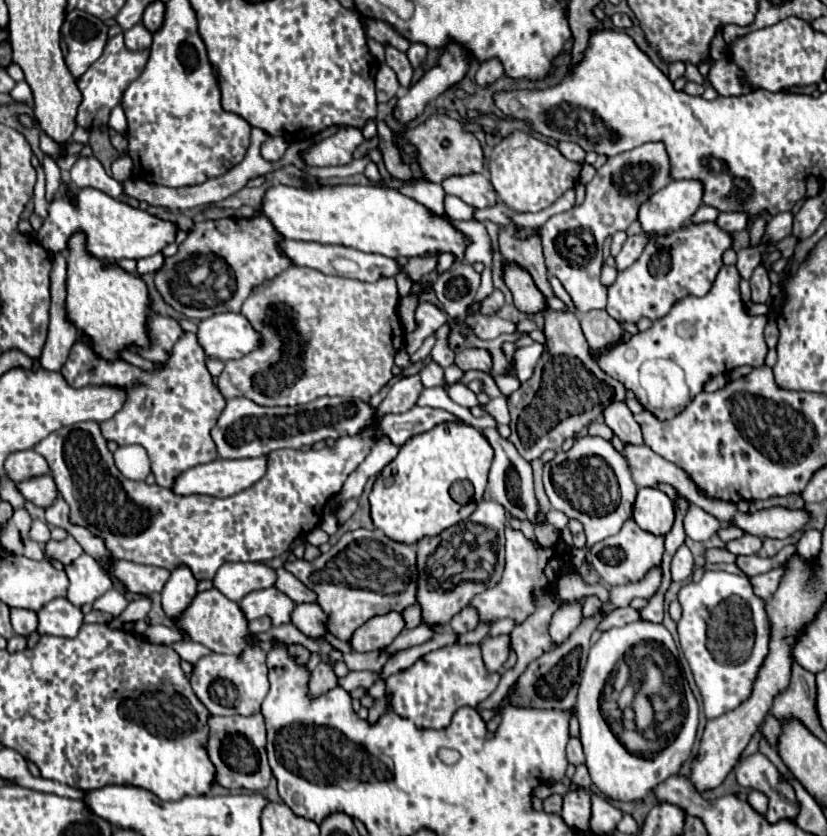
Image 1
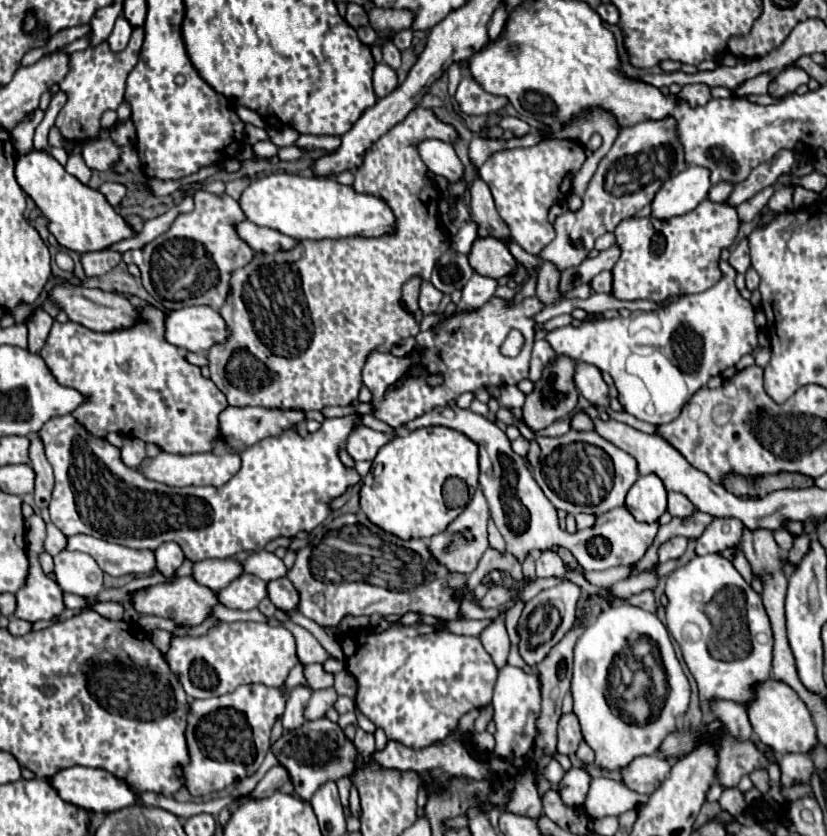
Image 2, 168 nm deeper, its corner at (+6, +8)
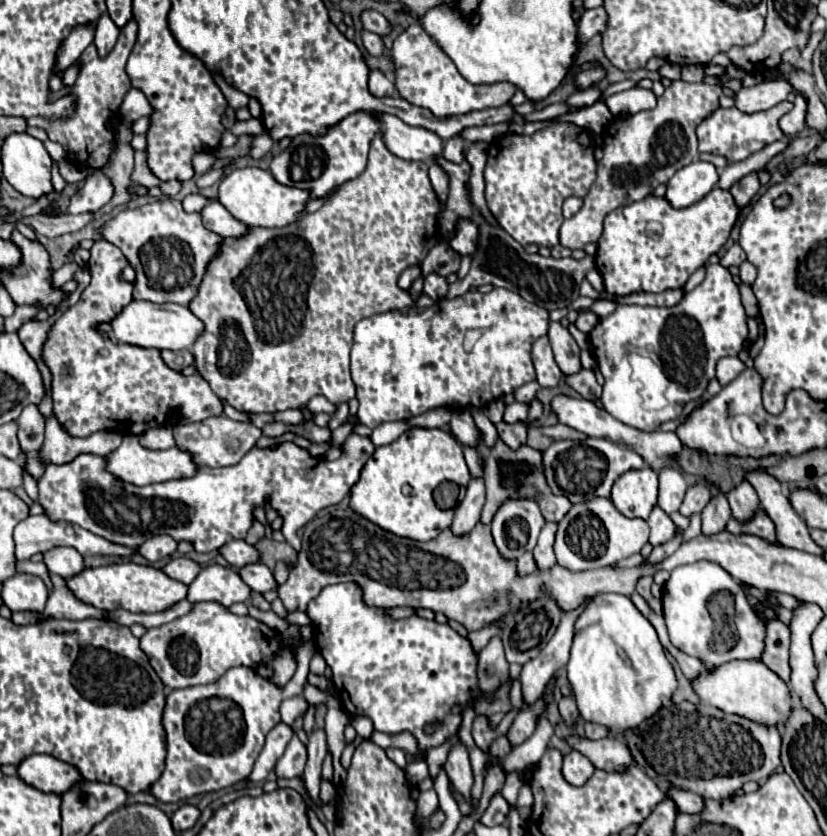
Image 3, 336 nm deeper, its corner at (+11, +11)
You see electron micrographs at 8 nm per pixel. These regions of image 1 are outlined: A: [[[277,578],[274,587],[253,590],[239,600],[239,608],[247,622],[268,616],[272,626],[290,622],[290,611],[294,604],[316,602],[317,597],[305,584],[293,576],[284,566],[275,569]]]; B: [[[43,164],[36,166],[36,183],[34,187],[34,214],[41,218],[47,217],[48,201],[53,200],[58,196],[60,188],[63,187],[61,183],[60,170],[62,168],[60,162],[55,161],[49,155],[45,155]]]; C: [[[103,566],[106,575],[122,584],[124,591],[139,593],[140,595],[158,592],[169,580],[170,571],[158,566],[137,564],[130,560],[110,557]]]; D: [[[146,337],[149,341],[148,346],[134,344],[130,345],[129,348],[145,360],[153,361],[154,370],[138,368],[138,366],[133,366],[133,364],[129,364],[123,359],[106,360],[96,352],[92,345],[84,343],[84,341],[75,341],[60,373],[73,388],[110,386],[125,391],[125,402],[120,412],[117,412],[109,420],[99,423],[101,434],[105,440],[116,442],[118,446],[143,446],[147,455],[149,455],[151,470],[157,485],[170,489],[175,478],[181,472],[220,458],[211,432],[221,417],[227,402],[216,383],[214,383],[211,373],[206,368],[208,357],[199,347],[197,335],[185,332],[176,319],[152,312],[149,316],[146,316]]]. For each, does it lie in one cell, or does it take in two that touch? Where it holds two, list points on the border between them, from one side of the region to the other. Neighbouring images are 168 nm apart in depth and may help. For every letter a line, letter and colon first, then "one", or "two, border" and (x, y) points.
A: two, border (274, 587), (285, 594), (296, 602)
B: two, border (42, 165), (45, 177), (45, 196), (48, 200)
C: one
D: two, border (184, 331), (172, 345), (167, 357), (162, 361), (154, 362)

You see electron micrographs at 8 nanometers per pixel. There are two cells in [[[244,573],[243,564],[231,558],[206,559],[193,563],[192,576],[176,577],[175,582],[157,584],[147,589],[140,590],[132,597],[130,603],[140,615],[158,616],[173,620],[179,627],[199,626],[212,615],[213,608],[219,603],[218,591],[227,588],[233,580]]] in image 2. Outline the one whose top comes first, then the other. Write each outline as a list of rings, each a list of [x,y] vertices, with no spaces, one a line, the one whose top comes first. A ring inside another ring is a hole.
[[[231,558],[206,559],[193,563],[192,578],[211,590],[223,590],[244,573],[243,564]]]
[[[192,576],[176,577],[173,583],[167,583],[165,580],[164,583],[140,590],[136,596],[132,597],[130,603],[140,615],[168,618],[173,620],[178,627],[184,626],[185,628],[196,627],[205,622],[212,615],[213,608],[218,604],[220,604],[218,591],[198,584]]]

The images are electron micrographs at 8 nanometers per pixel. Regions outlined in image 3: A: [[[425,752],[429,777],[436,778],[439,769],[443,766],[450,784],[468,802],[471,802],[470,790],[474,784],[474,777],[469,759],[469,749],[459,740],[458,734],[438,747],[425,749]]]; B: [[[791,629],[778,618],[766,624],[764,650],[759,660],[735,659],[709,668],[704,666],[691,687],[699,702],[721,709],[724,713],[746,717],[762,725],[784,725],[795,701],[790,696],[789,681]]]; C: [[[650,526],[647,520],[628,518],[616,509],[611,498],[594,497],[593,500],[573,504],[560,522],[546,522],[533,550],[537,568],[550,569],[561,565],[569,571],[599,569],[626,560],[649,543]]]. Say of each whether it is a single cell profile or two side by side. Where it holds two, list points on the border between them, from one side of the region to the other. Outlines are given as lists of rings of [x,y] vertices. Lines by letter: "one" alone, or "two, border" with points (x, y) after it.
A: two, border (458, 740), (449, 748), (443, 766)
B: two, border (759, 660), (774, 671), (788, 684)
C: two, border (557, 524), (552, 546), (557, 563)

